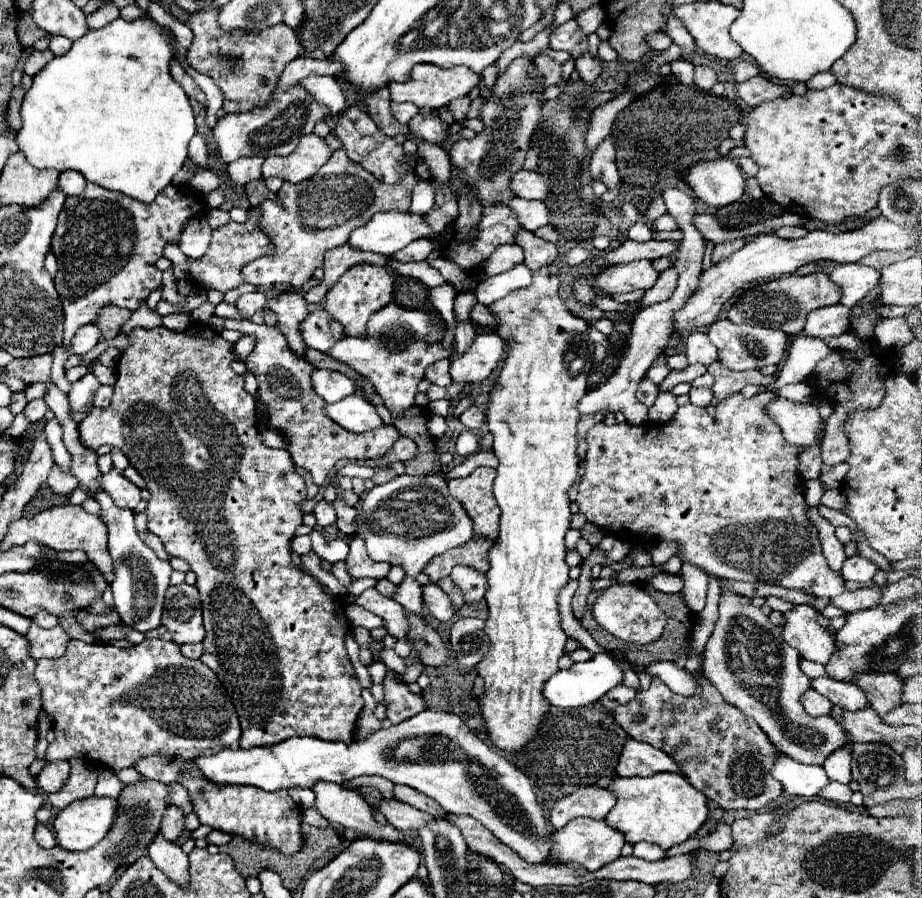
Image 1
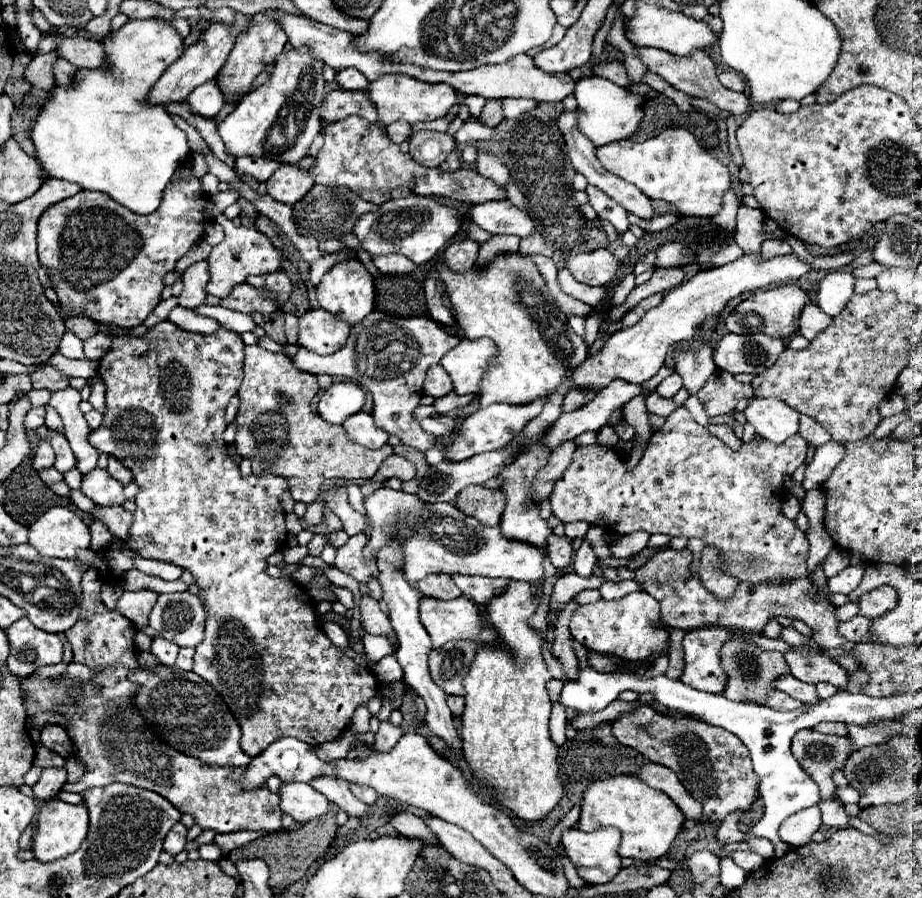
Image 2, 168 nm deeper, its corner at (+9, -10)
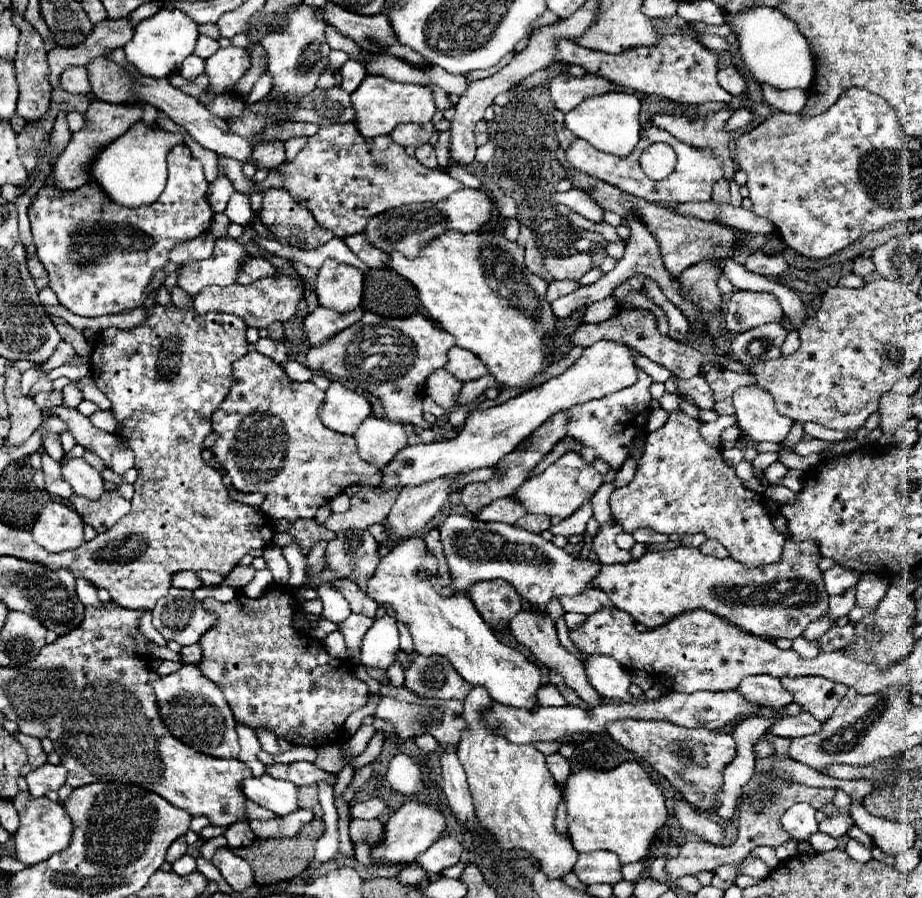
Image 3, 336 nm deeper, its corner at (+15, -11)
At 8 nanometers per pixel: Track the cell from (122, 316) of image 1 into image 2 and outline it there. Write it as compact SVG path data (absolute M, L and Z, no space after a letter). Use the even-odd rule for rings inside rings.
M65 317L65 327L67 327L67 331L75 333L83 341L97 333L95 323L91 319L87 319L87 317Z

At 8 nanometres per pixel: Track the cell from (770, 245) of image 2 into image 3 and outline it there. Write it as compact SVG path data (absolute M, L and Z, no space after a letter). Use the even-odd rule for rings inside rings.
M757 250L757 252L753 252L753 254L747 258L745 268L753 270L755 274L761 274L761 276L765 276L765 274L779 276L779 274L783 274L783 272L787 270L787 262L785 262L785 258L783 258L781 252L767 254L767 252Z

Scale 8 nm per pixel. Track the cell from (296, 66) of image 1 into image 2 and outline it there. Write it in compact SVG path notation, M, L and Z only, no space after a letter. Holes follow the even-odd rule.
M349 67L349 69L341 69L337 73L337 85L347 89L347 91L365 91L369 81L363 77L361 71Z

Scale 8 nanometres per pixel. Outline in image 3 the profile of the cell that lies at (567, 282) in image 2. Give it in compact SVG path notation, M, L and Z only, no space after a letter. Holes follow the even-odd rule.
M553 280L549 282L549 290L547 290L547 300L553 302L565 294L571 294L579 288L579 282L569 282L569 280Z

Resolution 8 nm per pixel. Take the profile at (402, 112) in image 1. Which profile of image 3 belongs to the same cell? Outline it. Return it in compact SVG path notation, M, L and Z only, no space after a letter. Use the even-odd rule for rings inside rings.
M427 122L427 124L399 124L389 136L399 146L415 146L417 148L417 146L429 142L433 132L435 132L433 122Z

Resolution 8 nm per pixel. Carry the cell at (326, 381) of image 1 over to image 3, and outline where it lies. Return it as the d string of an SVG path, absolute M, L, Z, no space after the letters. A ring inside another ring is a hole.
M331 382L319 408L319 418L327 428L341 434L353 434L357 424L367 416L371 416L371 404L365 396L355 394L341 382Z

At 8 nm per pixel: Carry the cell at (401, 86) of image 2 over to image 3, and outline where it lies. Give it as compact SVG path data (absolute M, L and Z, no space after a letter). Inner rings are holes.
M367 76L359 84L359 88L351 94L351 104L355 108L355 124L365 138L391 134L391 130L397 124L405 124L405 122L415 122L415 124L431 122L437 110L431 88L415 86L415 84L399 84L385 80L383 76Z

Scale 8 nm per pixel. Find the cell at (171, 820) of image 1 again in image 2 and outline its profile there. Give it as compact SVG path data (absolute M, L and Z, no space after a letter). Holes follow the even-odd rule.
M177 823L177 825L169 831L169 835L165 837L163 849L165 849L167 853L171 853L171 855L181 853L181 851L185 849L185 843L187 843L185 837L187 837L187 827L185 827L183 823Z

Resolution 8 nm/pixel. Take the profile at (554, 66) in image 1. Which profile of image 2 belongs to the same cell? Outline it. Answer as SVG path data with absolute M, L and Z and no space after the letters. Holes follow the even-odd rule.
M489 99L487 105L485 105L483 111L481 111L479 121L481 121L483 125L487 125L487 127L497 127L497 125L503 121L503 115L501 115L501 101Z

